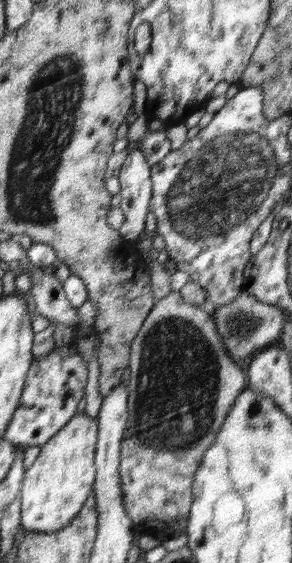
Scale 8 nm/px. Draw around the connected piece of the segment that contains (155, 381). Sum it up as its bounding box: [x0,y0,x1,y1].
[118,291,245,540]

